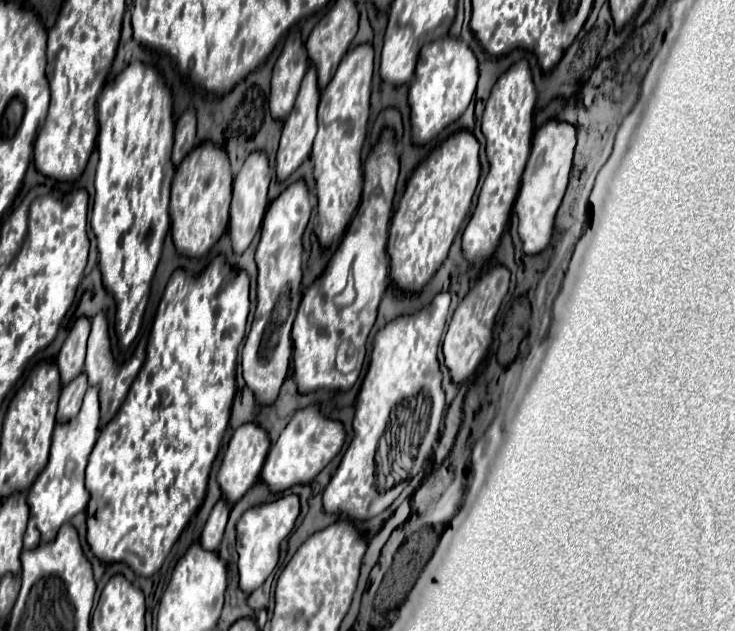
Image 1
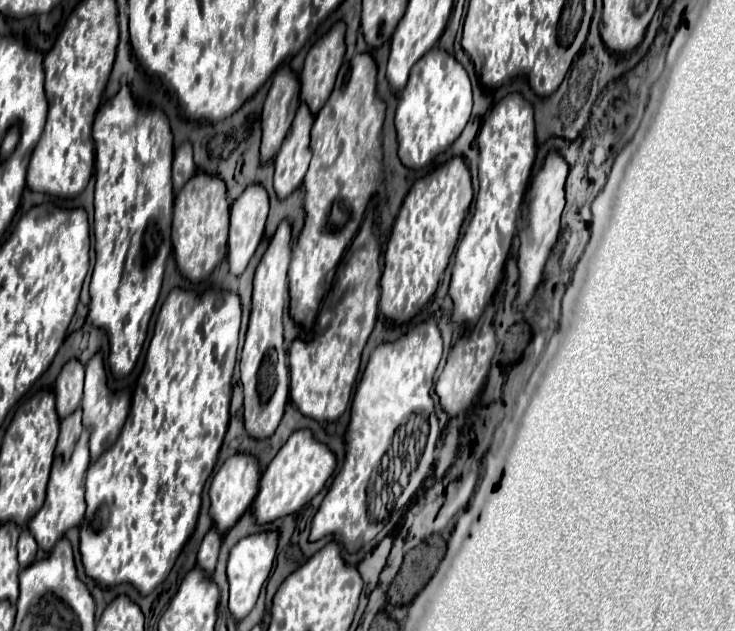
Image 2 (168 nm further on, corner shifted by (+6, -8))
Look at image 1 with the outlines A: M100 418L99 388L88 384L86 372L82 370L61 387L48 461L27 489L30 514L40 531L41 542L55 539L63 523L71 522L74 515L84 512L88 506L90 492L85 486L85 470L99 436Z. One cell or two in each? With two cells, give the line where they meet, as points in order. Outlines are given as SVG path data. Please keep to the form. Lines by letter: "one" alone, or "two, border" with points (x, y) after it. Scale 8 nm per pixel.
A: two, border (89, 385), (84, 392), (76, 413), (63, 422), (57, 422)

